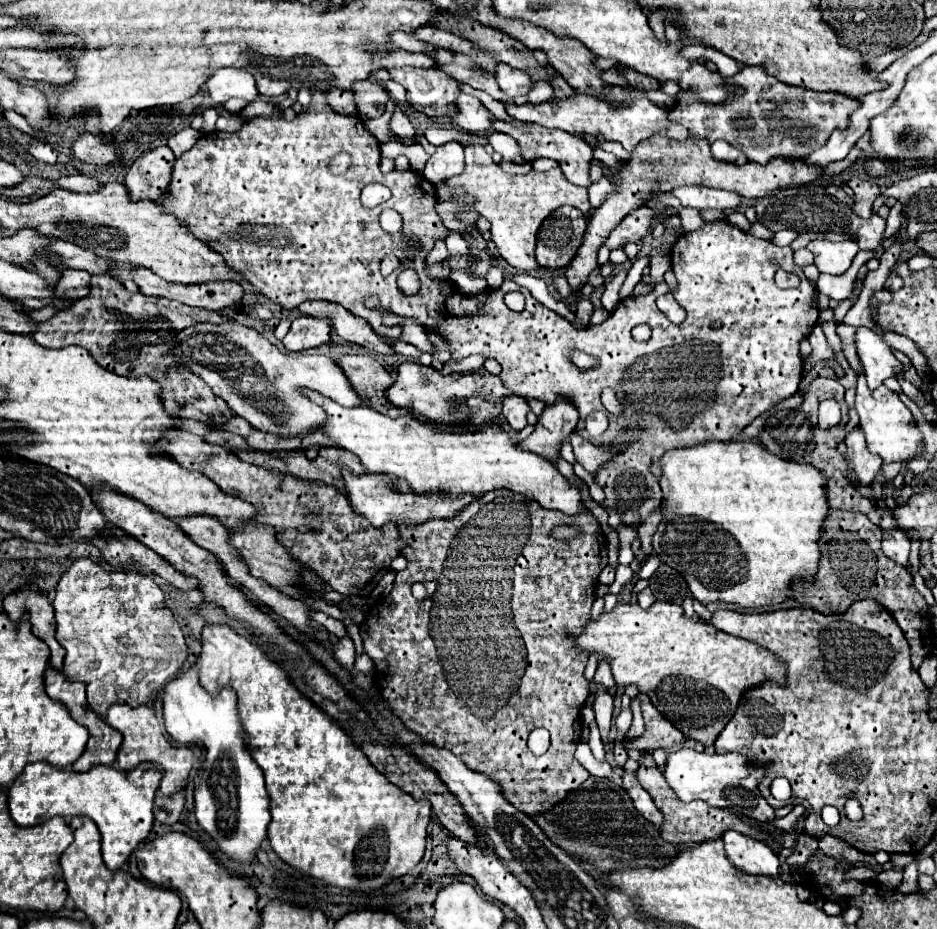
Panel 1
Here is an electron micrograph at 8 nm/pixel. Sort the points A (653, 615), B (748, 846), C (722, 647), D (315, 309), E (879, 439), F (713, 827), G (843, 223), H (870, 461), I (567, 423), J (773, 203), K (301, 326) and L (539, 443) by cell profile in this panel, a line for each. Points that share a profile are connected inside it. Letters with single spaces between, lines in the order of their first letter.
A C
B
D
E
F
G J
H
I L
K

